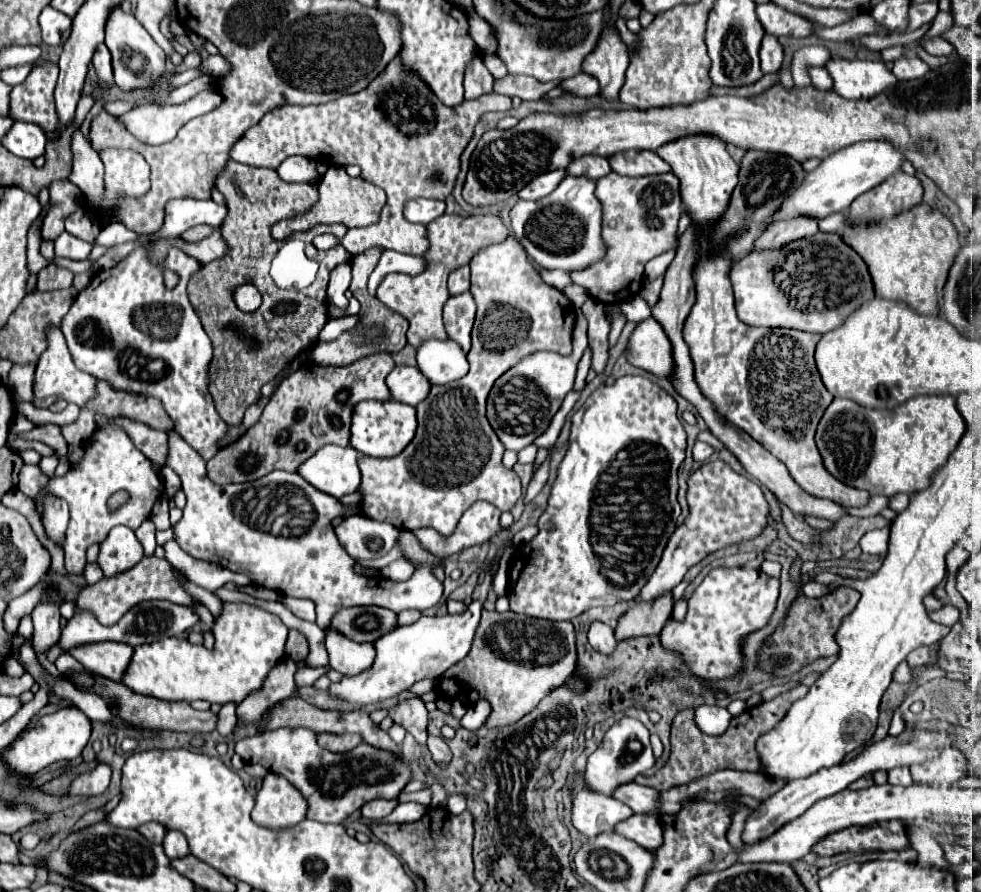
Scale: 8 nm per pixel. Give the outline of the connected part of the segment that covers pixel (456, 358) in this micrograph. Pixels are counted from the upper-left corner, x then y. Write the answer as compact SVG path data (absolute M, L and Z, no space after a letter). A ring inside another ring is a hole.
M425 341L417 349L417 363L421 373L433 385L447 385L461 379L469 371L465 353L455 341Z

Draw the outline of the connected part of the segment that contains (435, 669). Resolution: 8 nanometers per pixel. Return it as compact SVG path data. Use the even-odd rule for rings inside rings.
M473 601L465 613L461 615L423 615L417 623L397 627L391 633L377 639L375 645L375 661L371 669L357 673L355 677L341 677L341 681L331 683L329 695L347 701L353 705L377 705L389 699L397 699L403 691L409 691L417 681L427 677L441 677L449 667L459 663L471 647L475 629L479 625L483 603Z

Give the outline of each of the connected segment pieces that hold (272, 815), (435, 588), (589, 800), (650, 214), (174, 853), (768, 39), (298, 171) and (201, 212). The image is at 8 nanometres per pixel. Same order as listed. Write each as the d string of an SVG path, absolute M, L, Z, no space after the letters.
M269 773L257 793L251 817L267 829L285 829L307 817L307 801L285 777Z
M175 431L169 433L169 451L167 451L167 465L181 477L183 481L183 493L187 495L187 505L183 509L183 517L179 523L173 525L175 541L179 547L189 553L195 559L215 563L219 567L225 567L233 573L243 573L251 579L253 585L267 587L273 591L279 591L289 597L307 597L317 605L317 625L327 627L331 617L345 607L355 605L379 605L387 607L395 613L405 609L417 609L425 611L439 603L443 595L443 585L437 581L431 573L431 565L437 563L433 555L429 555L413 533L407 530L400 531L397 543L403 549L403 553L410 560L421 564L421 569L413 573L411 579L405 583L393 583L385 578L366 577L357 575L353 571L353 559L349 553L339 547L339 539L335 537L331 521L339 515L345 515L351 511L353 505L341 503L337 497L331 497L323 491L317 491L311 483L307 483L299 473L287 473L287 471L271 471L269 475L253 481L253 483L239 483L239 485L217 485L207 477L205 471L205 459L187 445Z
M587 787L575 793L573 825L589 839L595 839L599 833L613 833L615 825L631 815L631 807L613 797L591 793Z
M609 173L597 181L597 199L603 205L603 237L607 255L583 271L573 271L573 283L587 289L587 293L603 303L619 303L631 295L637 295L643 285L643 273L649 259L677 249L677 223L681 211L685 211L679 179L673 173L625 177Z
M167 831L165 841L163 841L163 849L165 849L165 855L169 859L181 859L181 857L187 857L191 853L187 839L179 831Z
M765 35L763 41L761 41L759 57L761 57L761 71L763 73L779 71L779 67L783 63L783 47L781 47L779 39L775 39L771 35Z
M287 157L279 167L277 173L283 181L297 181L297 183L317 183L319 173L315 169L315 161L307 157Z
M173 199L167 203L165 225L157 235L165 237L167 233L167 237L179 237L183 231L199 223L219 227L223 217L227 217L227 207L217 205L213 199Z

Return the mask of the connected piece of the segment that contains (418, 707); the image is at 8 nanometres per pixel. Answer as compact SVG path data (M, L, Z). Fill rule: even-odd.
M409 699L405 703L399 703L397 707L393 707L389 711L389 717L405 727L415 739L419 745L427 747L427 709L425 709L425 703L421 699Z

